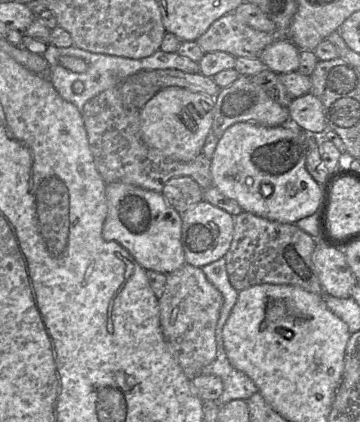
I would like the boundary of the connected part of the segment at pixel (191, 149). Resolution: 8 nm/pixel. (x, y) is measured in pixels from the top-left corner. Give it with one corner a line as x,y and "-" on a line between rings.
170,86
156,93
140,110
141,136
144,143
171,159
189,162
202,153
206,138
212,131
215,97
192,92
179,86

